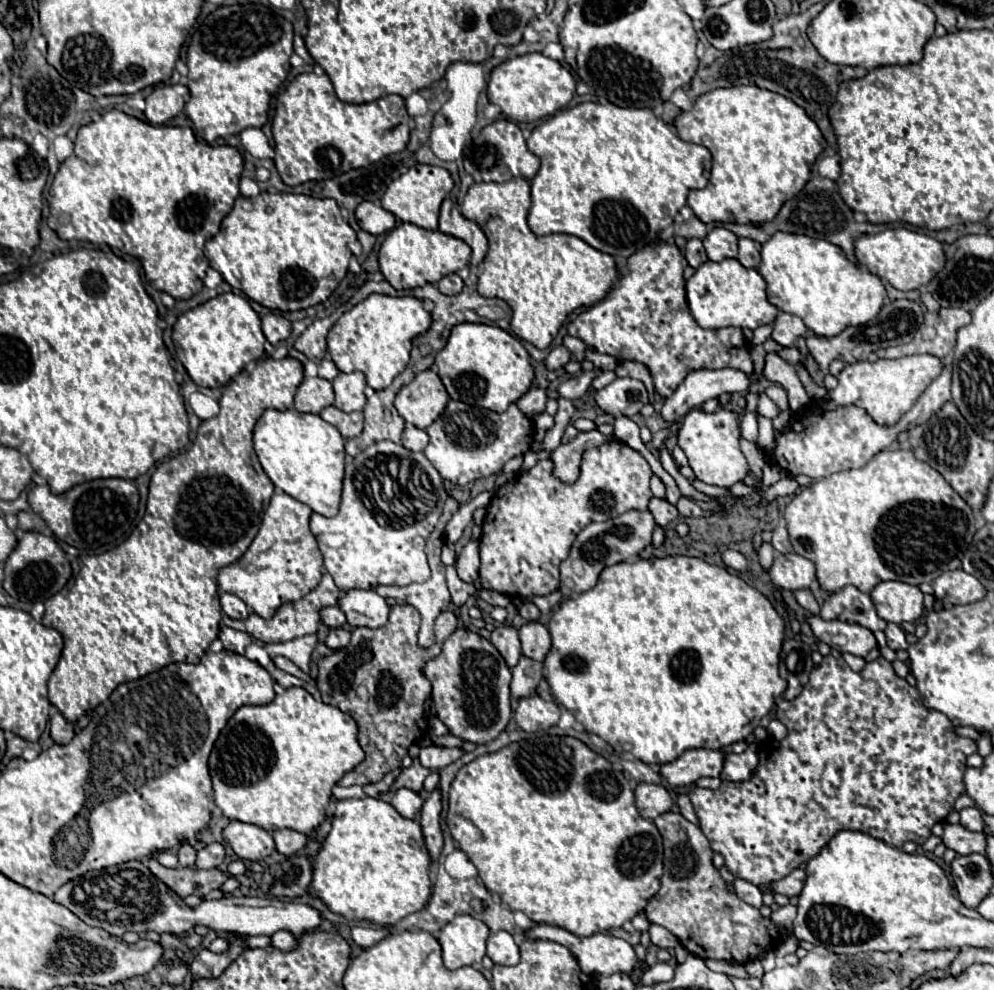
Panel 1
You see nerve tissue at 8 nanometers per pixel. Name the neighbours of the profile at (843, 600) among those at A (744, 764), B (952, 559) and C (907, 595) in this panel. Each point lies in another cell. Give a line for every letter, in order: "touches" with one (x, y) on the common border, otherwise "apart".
A: apart
B: touches (852, 585)
C: touches (876, 609)

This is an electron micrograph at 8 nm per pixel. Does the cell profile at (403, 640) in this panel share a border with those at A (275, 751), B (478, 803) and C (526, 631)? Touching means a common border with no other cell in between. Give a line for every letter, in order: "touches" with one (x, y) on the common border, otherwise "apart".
A: touches (356, 734)
B: apart
C: apart

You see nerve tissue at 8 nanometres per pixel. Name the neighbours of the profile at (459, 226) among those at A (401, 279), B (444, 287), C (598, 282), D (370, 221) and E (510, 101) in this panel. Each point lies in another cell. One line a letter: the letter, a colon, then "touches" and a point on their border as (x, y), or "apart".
A: touches (458, 239)
B: apart
C: touches (482, 231)
D: apart
E: apart

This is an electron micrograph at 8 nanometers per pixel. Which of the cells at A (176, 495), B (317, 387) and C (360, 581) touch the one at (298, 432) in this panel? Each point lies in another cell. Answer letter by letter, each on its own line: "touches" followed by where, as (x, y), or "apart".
A: touches (252, 436)
B: touches (305, 412)
C: touches (341, 495)

